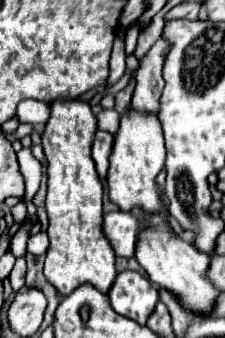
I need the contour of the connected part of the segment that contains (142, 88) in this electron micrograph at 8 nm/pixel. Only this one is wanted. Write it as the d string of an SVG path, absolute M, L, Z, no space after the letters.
M161 35L155 41L155 45L147 51L147 55L139 59L139 69L135 73L137 87L135 87L133 101L131 101L135 109L157 113L161 89L165 85L163 63L165 63L165 55L169 53L169 49L171 49L171 41L165 35Z

